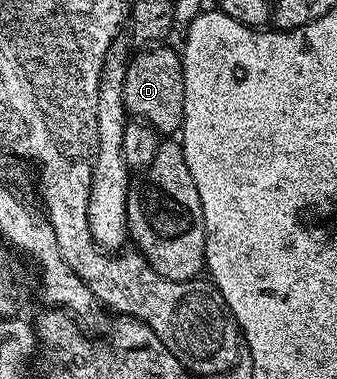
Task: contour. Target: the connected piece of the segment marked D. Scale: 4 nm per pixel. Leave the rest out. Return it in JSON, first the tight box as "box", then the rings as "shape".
{"box":[122,44,184,136],"shape":[[[153,44],[131,55],[124,72],[122,100],[133,119],[147,122],[157,135],[172,136],[184,125],[184,85],[180,55],[168,44]]]}

